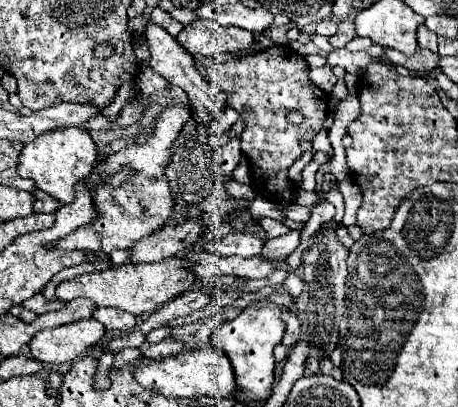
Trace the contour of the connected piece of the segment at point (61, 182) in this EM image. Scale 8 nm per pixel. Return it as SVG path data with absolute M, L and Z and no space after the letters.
M69 127L47 131L39 135L35 141L27 143L19 155L17 175L25 179L33 179L35 187L57 199L61 205L67 205L75 199L75 185L83 177L87 177L97 163L97 149L91 135L85 129Z

